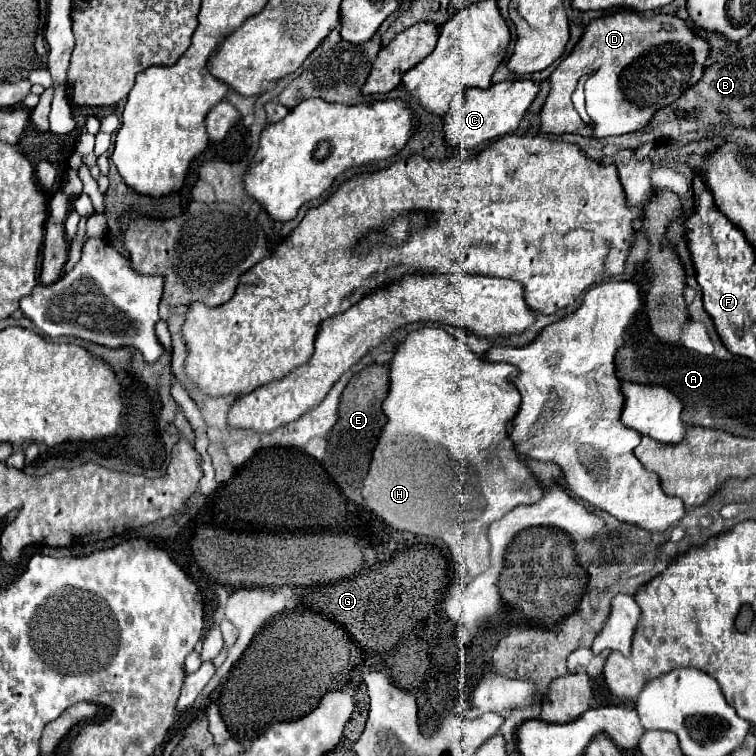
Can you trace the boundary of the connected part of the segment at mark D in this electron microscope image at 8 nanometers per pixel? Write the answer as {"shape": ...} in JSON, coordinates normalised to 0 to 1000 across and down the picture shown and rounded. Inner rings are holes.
{"shape":[[[812,16],[796,24],[788,24],[772,40],[765,61],[749,74],[741,87],[728,101],[728,124],[714,148],[717,175],[728,177],[770,177],[802,183],[804,169],[799,167],[796,177],[788,169],[770,161],[767,151],[757,140],[757,122],[765,114],[765,106],[772,98],[786,98],[796,85],[823,82],[825,87],[825,124],[833,135],[825,135],[825,177],[836,172],[852,169],[868,146],[889,138],[899,130],[910,116],[918,114],[929,103],[929,87],[934,90],[934,79],[939,71],[939,58],[931,50],[923,50],[915,34],[907,26],[892,19],[870,19],[862,26],[847,24],[841,16]],[[844,26],[844,32],[841,32]],[[839,138],[839,151],[836,151]]]}

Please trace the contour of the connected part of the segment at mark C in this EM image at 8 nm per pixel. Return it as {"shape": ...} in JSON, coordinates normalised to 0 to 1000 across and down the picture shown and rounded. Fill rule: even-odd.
{"shape":[[[669,106],[643,119],[635,116],[616,119],[611,130],[603,127],[595,138],[595,148],[590,151],[590,164],[587,164],[590,185],[598,193],[627,196],[643,185],[659,183],[661,177],[677,177],[712,122],[714,111],[706,106]]]}

